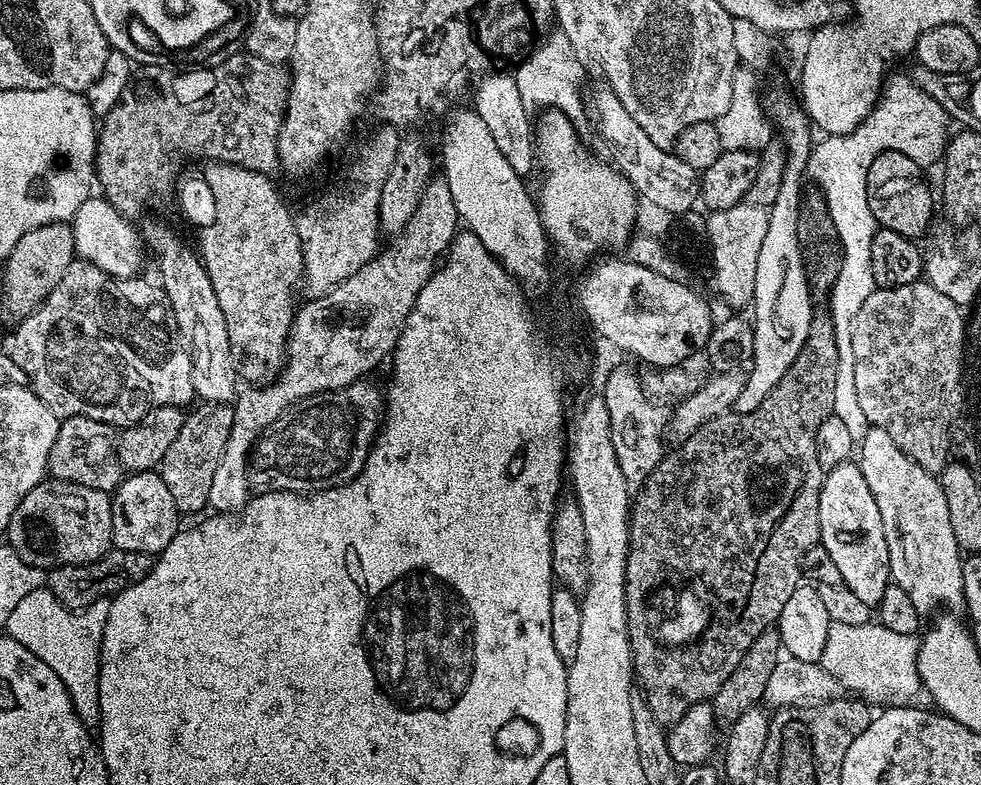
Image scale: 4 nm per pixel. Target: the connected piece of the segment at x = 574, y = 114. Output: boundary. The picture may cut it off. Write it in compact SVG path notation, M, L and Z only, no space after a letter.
M559 28L549 31L528 56L519 61L519 64L517 70L514 70L514 75L523 104L528 110L549 108L561 111L573 122L580 122L584 116L584 108L586 112L580 92L586 66L576 55L576 51L563 31Z

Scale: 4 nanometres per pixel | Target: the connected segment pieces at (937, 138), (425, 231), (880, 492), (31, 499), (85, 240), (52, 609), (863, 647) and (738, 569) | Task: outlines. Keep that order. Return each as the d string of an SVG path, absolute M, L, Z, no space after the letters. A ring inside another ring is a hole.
M889 75L882 85L880 98L868 115L853 132L844 135L828 134L824 141L813 147L808 159L807 179L812 179L828 205L828 212L837 210L868 210L866 174L874 158L883 152L906 154L921 169L928 170L932 163L943 157L950 139L950 117L907 75Z
M432 178L422 190L418 206L410 220L406 222L402 231L391 242L388 249L377 255L376 259L366 262L362 270L350 274L350 278L343 280L331 289L325 297L326 302L320 298L312 298L308 305L297 307L296 317L292 320L292 329L288 331L286 355L282 367L275 377L276 384L265 383L263 386L248 386L235 397L232 404L234 426L230 426L230 438L226 438L226 450L222 450L222 458L218 458L218 470L214 470L214 483L210 486L208 508L216 514L237 513L250 499L248 487L249 453L256 447L257 440L263 436L281 414L291 404L296 404L302 398L312 396L315 392L333 392L339 388L350 386L356 380L365 379L380 363L391 357L400 331L404 329L406 318L426 282L436 271L442 257L452 246L452 239L456 237L458 225L461 223L460 215L456 213L454 198L450 194L450 186L442 178ZM334 310L344 310L357 318L356 325L352 322L333 327Z
M873 426L859 441L858 463L874 502L878 502L878 514L882 514L886 550L890 550L891 583L906 590L921 614L963 609L964 562L950 527L950 509L939 479L911 460L886 430Z
M45 478L22 502L8 523L6 543L35 568L51 570L61 566L89 564L112 548L112 498L93 488L78 488L69 480Z
M93 194L73 214L70 221L74 234L76 256L81 260L98 266L106 274L119 280L131 280L141 275L140 267L144 264L146 244L133 221L123 216L103 195Z
M47 586L34 590L34 594L26 594L22 602L18 602L18 607L10 613L6 625L7 635L14 637L30 654L38 654L58 678L66 686L66 690L72 699L74 710L78 718L88 727L89 730L95 729L100 723L100 707L98 706L98 674L100 673L100 647L102 646L102 634L106 630L106 618L110 614L111 599L105 598L96 600L93 604L87 605L80 612L71 612L69 605L65 601L55 596Z
M831 622L826 634L826 646L822 650L818 663L834 678L838 678L841 687L847 688L851 693L862 697L869 705L877 706L904 706L922 685L918 674L918 650L920 640L915 635L898 634L897 631L888 630L879 622L869 622L850 626L847 622Z
M817 311L810 322L810 334L790 370L762 398L762 406L758 410L737 413L726 411L714 419L705 422L690 438L679 441L676 449L669 451L658 466L644 479L644 483L635 489L634 499L630 504L628 521L628 561L626 562L626 578L624 579L624 601L628 607L628 641L632 647L632 666L634 680L642 689L650 710L654 710L654 718L658 723L671 726L690 710L690 706L711 701L712 696L734 674L734 666L742 662L742 654L750 650L750 642L758 638L768 628L779 621L782 606L790 599L790 594L802 583L802 565L804 556L811 548L820 544L820 519L818 518L818 502L820 491L824 485L826 469L818 466L818 426L826 422L834 410L834 378L838 378L840 365L841 341L836 341L836 328L826 313Z

